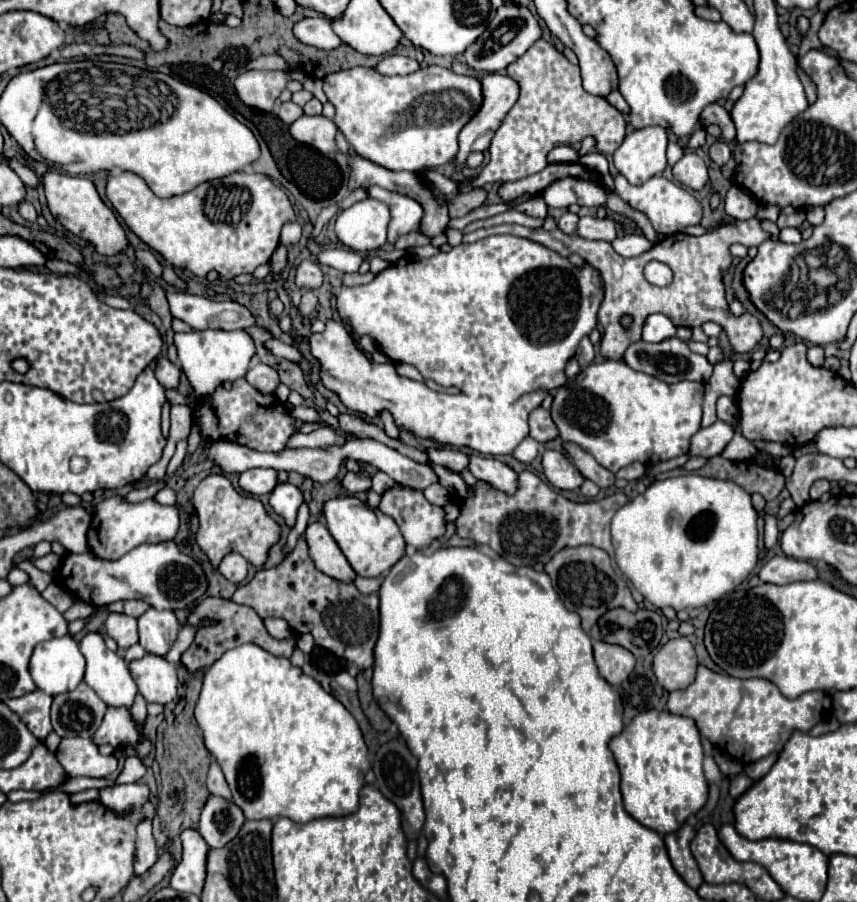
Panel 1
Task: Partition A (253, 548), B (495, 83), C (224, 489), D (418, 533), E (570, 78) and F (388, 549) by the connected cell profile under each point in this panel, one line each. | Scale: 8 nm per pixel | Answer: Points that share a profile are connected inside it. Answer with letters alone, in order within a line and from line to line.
A C
B
D
E
F

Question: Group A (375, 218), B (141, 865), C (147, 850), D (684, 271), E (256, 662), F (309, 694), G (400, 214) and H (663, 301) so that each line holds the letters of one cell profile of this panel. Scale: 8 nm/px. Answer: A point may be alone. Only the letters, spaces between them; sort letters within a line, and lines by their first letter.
A
B C
D H
E F
G

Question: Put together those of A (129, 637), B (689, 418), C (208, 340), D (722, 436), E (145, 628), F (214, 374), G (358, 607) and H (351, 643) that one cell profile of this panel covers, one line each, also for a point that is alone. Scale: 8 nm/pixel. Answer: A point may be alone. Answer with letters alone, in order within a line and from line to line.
A
B
C F
D
E
G H

